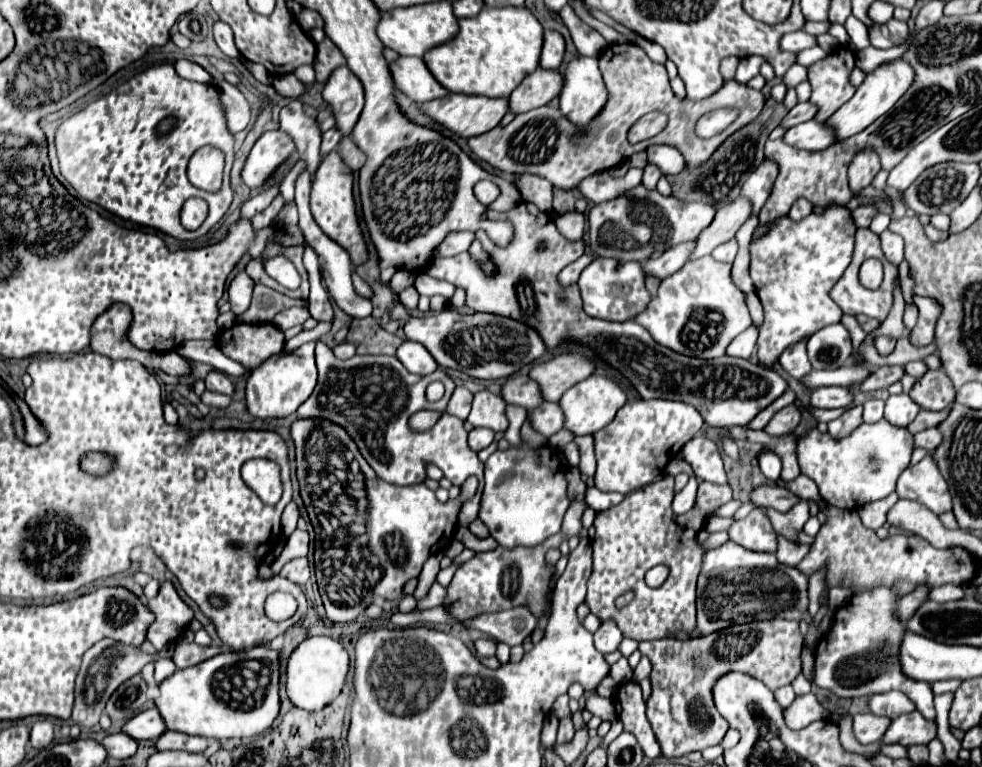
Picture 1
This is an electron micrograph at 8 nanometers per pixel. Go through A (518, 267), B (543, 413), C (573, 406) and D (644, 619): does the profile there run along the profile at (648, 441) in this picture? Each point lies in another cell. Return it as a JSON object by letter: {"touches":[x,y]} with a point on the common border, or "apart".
{"A":{"touches":[679,400]},"B":"apart","C":{"touches":[612,420]},"D":{"touches":[644,485]}}

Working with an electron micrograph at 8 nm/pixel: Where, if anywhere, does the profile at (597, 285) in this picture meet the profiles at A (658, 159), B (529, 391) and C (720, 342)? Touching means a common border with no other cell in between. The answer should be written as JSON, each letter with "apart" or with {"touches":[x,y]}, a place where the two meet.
{"A":"apart","B":"apart","C":{"touches":[642,310]}}

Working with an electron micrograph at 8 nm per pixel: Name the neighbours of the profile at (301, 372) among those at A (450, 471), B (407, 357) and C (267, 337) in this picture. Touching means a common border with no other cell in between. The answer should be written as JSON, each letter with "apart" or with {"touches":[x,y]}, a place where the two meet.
{"A":{"touches":[305,399]},"B":"apart","C":{"touches":[265,360]}}

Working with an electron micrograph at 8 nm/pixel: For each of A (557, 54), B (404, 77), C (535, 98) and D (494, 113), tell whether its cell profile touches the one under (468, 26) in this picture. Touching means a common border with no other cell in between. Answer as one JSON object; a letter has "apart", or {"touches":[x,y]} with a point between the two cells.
{"A":{"touches":[541,48]},"B":{"touches":[434,76]},"C":{"touches":[522,80]},"D":{"touches":[477,94]}}

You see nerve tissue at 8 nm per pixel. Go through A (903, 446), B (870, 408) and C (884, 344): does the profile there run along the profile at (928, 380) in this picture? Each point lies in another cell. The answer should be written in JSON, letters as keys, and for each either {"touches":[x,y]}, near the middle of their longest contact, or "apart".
{"A":"apart","B":"apart","C":"apart"}

